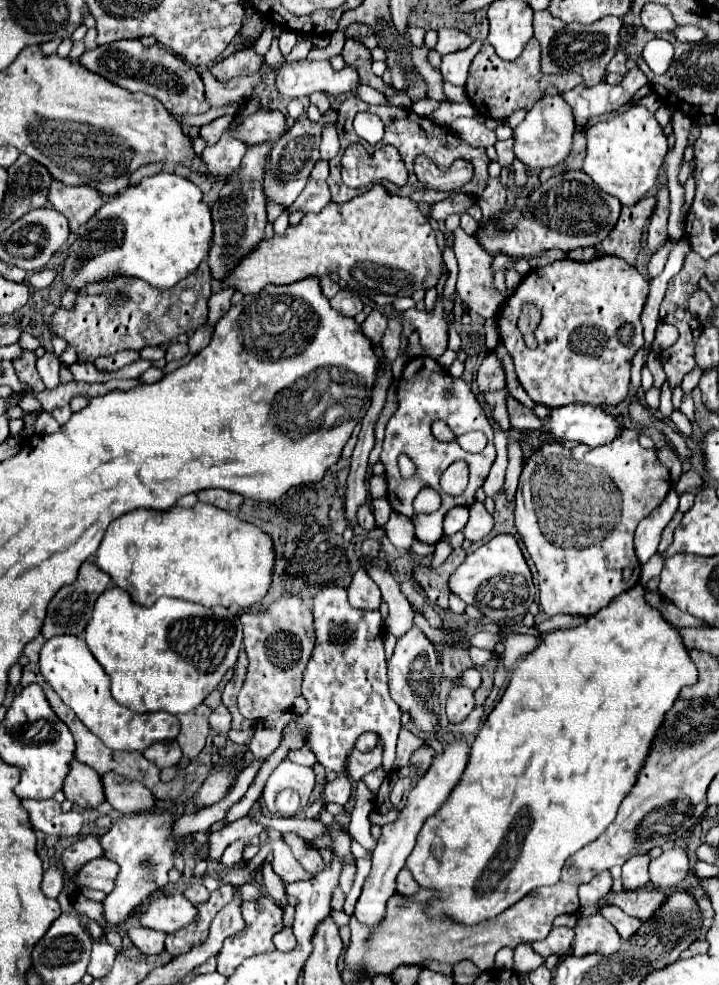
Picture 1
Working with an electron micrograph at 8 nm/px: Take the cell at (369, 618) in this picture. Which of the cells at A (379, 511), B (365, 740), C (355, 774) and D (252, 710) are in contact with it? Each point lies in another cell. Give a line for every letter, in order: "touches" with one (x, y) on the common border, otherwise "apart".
A: apart
B: touches (364, 733)
C: touches (346, 760)
D: touches (311, 650)

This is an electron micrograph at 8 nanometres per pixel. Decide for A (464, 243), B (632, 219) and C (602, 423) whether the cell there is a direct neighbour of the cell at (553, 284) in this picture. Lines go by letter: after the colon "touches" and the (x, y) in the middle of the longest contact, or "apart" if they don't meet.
A: touches (499, 308)
B: touches (617, 257)
C: touches (580, 403)

